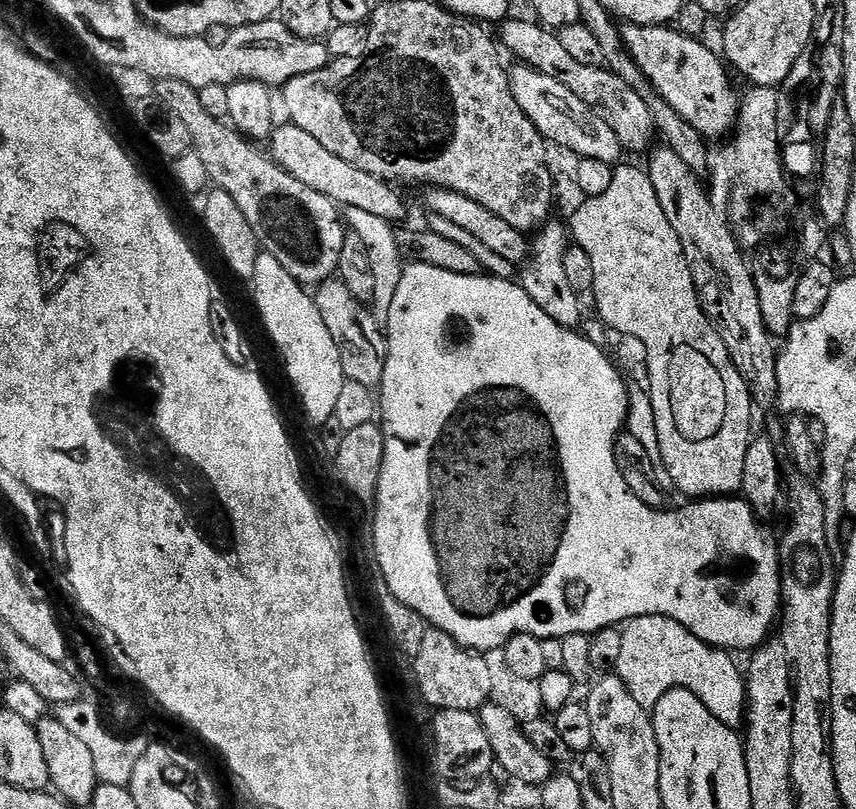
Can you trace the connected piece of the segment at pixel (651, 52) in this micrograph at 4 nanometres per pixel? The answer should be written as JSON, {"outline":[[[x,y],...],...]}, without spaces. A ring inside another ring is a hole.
{"outline":[[[624,22],[619,27],[624,45],[652,91],[658,93],[705,141],[723,141],[723,136],[728,136],[735,129],[741,97],[738,92],[736,96],[732,89],[733,77],[717,53],[716,57],[706,45],[699,44],[692,36],[675,32],[672,26]]]}

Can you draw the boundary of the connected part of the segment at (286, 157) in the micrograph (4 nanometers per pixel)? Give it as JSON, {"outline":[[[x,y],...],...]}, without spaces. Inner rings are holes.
{"outline":[[[284,122],[284,125],[281,123],[273,128],[270,144],[270,155],[279,168],[298,178],[298,182],[310,186],[310,190],[326,194],[326,198],[333,200],[341,209],[367,210],[369,214],[375,214],[393,226],[404,222],[399,220],[407,218],[408,208],[389,181],[374,174],[366,174],[366,170],[358,170],[358,166],[350,166],[350,162],[338,158],[338,154],[330,154],[330,150],[326,150],[326,146],[318,142],[318,138],[306,134],[302,126],[291,122]]]}

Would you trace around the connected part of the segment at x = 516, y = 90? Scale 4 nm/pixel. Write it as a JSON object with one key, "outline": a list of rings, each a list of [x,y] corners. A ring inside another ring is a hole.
{"outline":[[[517,63],[508,73],[508,81],[512,87],[514,98],[518,106],[534,122],[545,141],[557,144],[560,148],[565,148],[568,152],[577,152],[575,155],[580,158],[594,158],[598,162],[606,162],[610,165],[617,163],[616,159],[622,156],[622,149],[618,142],[618,136],[606,122],[599,120],[591,108],[582,102],[562,82],[554,78],[546,78],[542,73],[534,71],[526,64]]]}

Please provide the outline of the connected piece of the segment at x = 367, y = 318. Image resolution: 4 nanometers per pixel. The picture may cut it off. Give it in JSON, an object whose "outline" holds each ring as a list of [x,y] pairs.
{"outline":[[[339,278],[319,285],[315,289],[314,299],[318,314],[322,314],[322,322],[326,322],[326,330],[330,330],[334,342],[338,342],[345,381],[353,380],[363,388],[379,389],[382,374],[386,370],[388,337],[382,331],[381,325],[376,323],[366,304],[356,298]]]}

